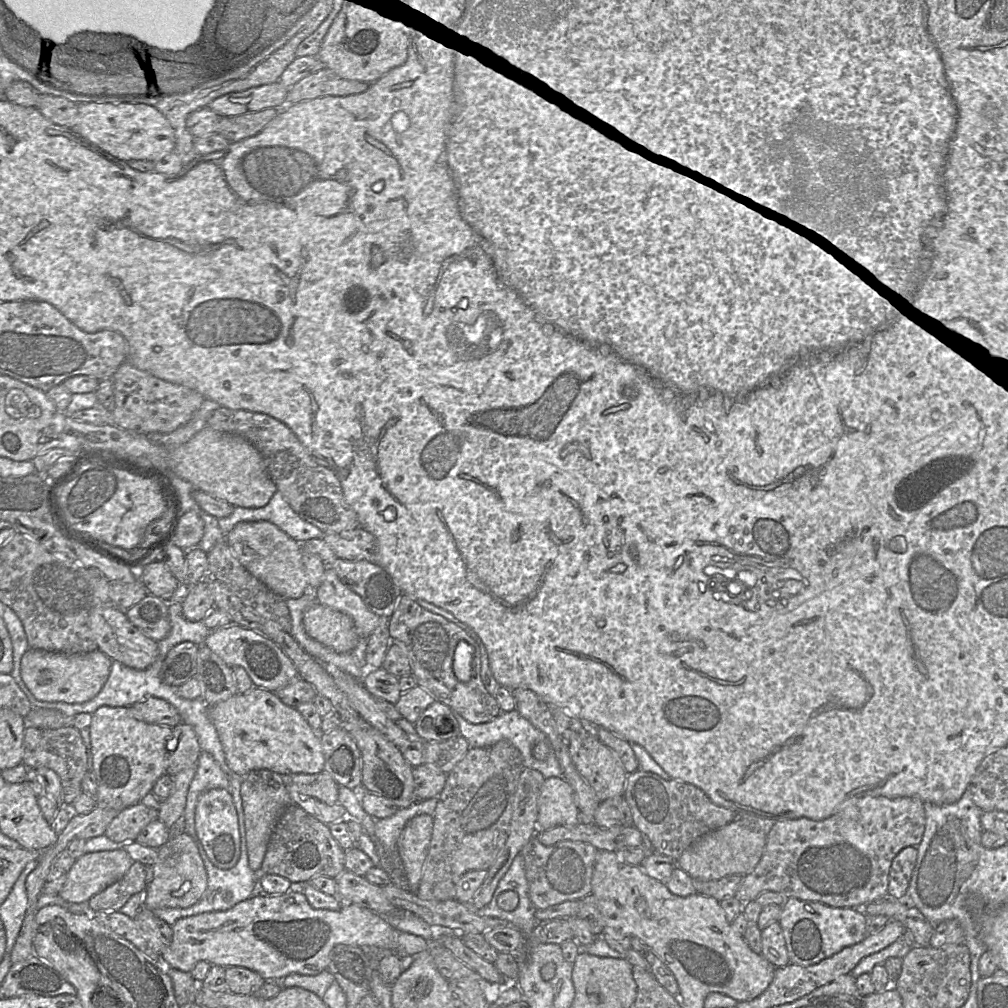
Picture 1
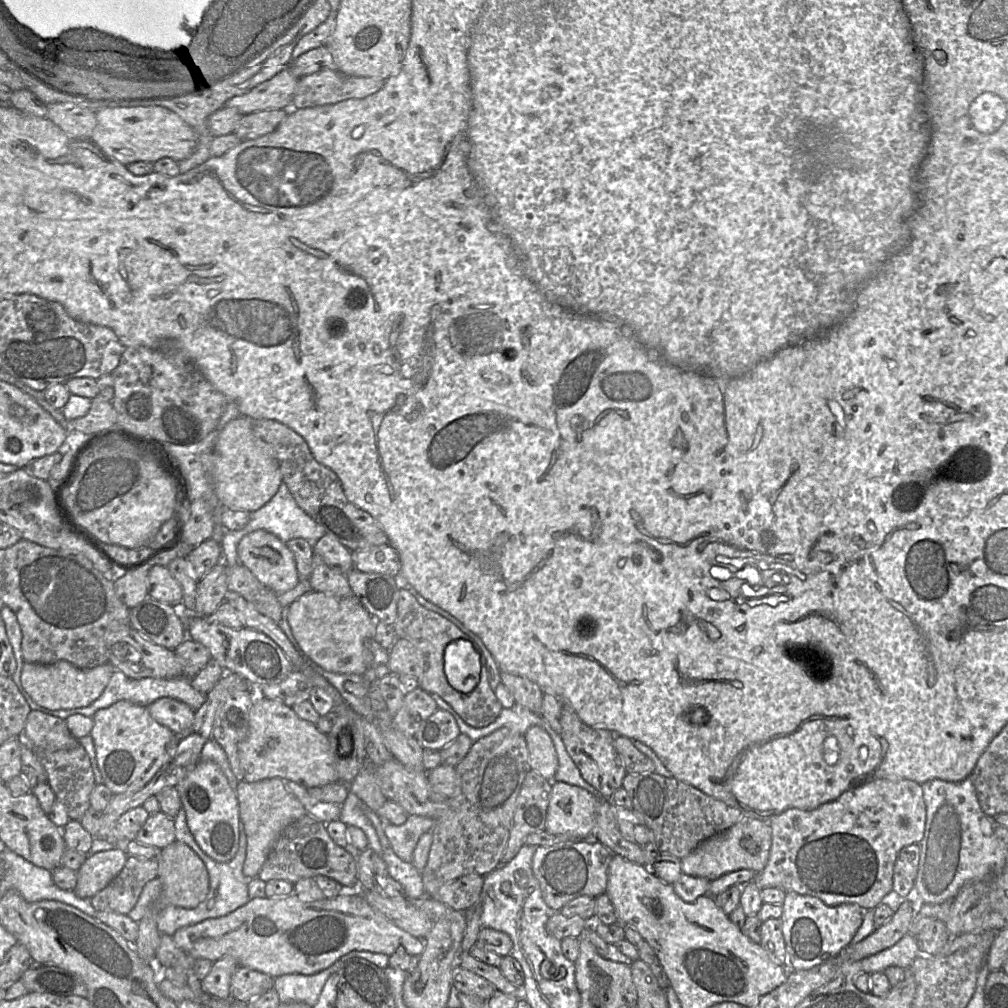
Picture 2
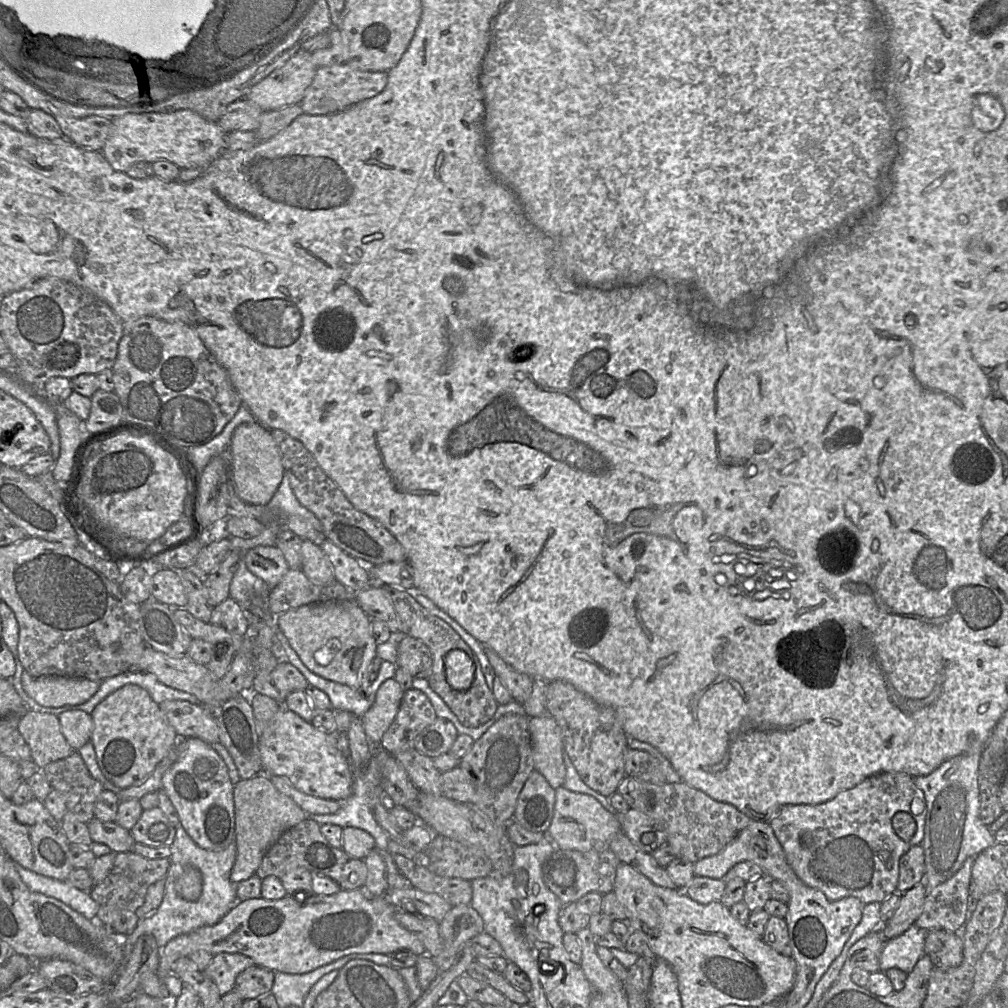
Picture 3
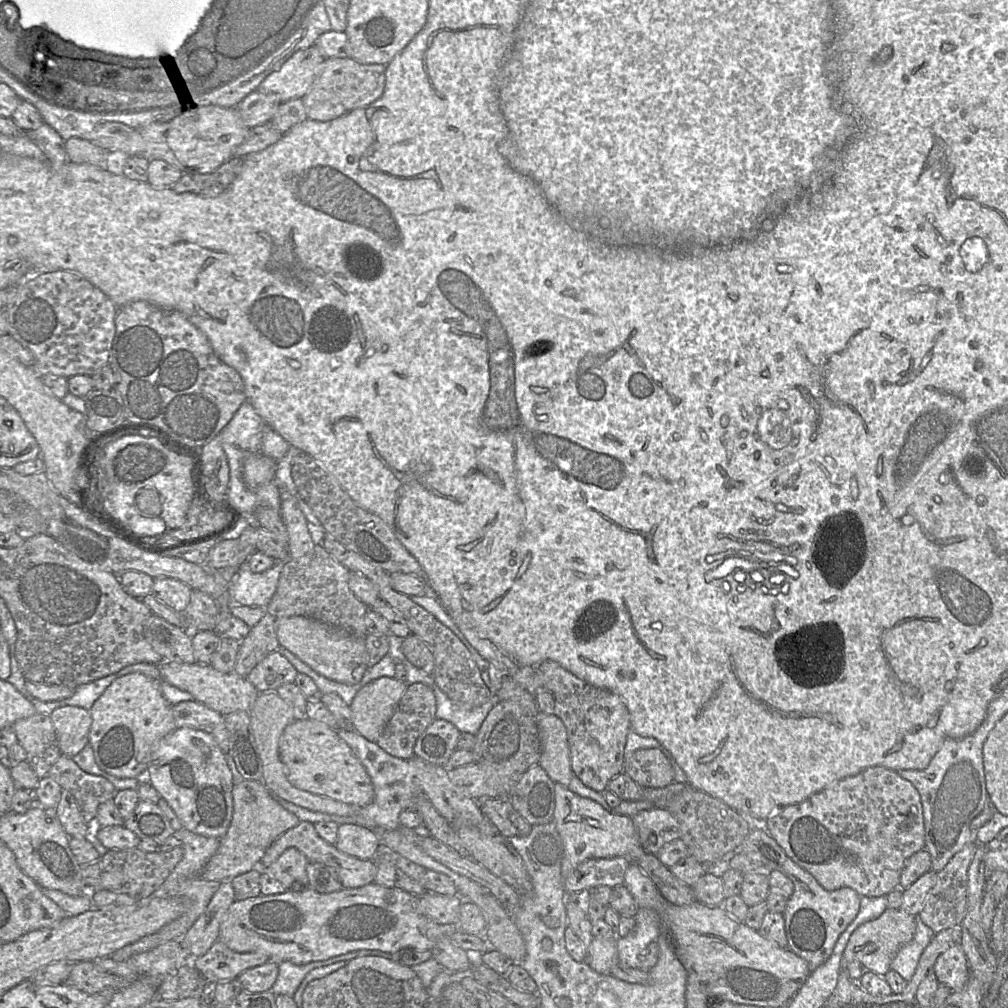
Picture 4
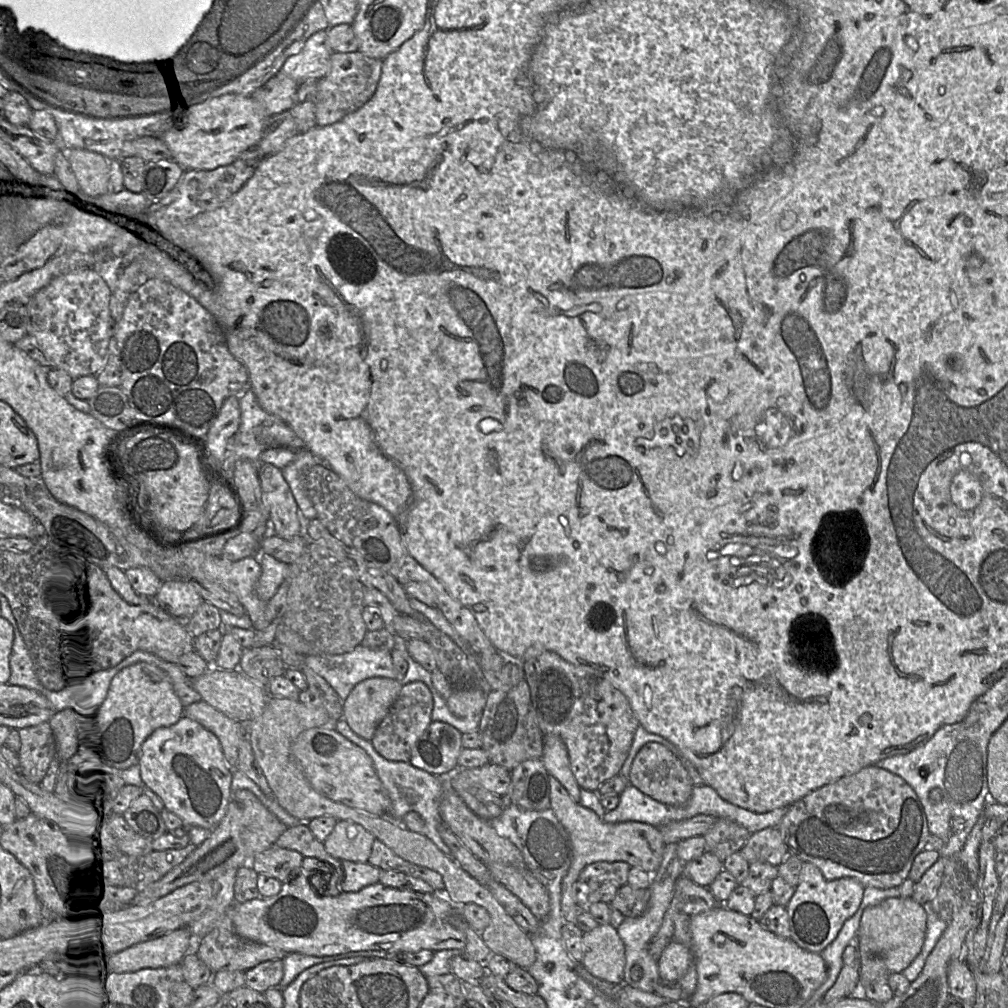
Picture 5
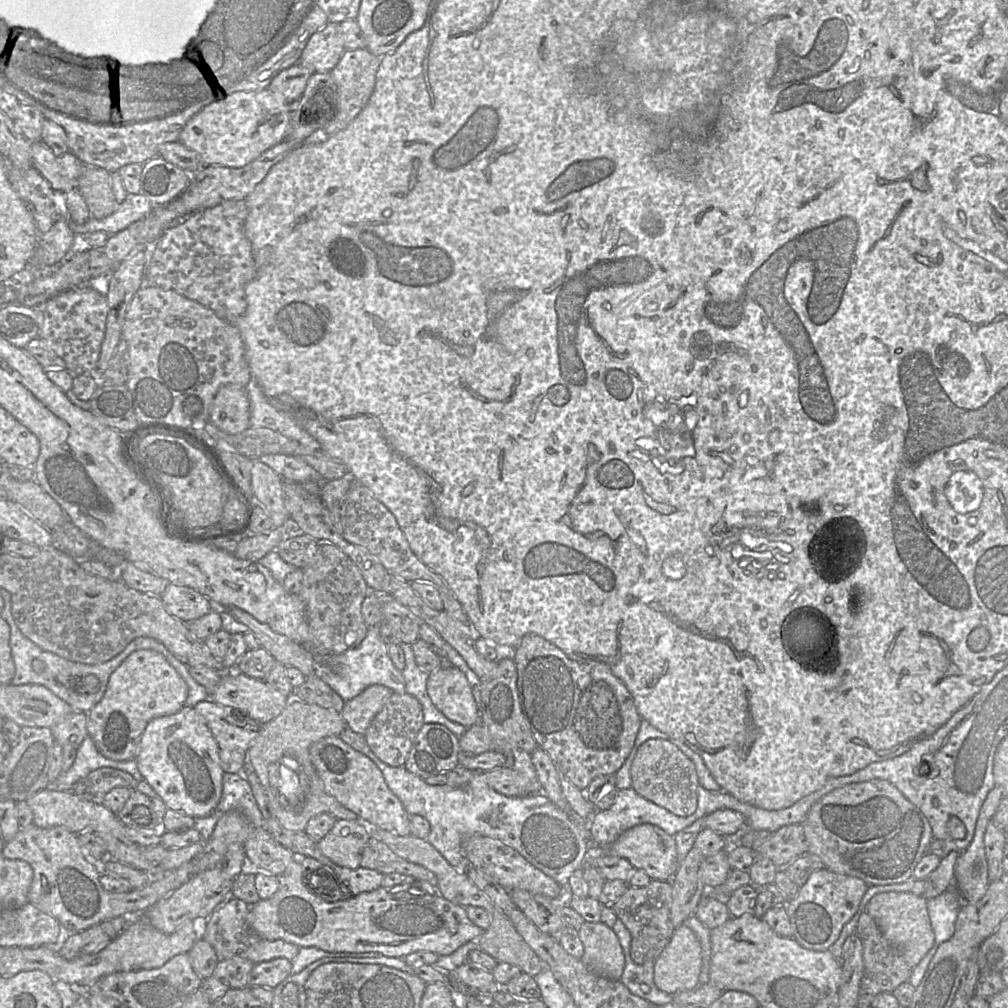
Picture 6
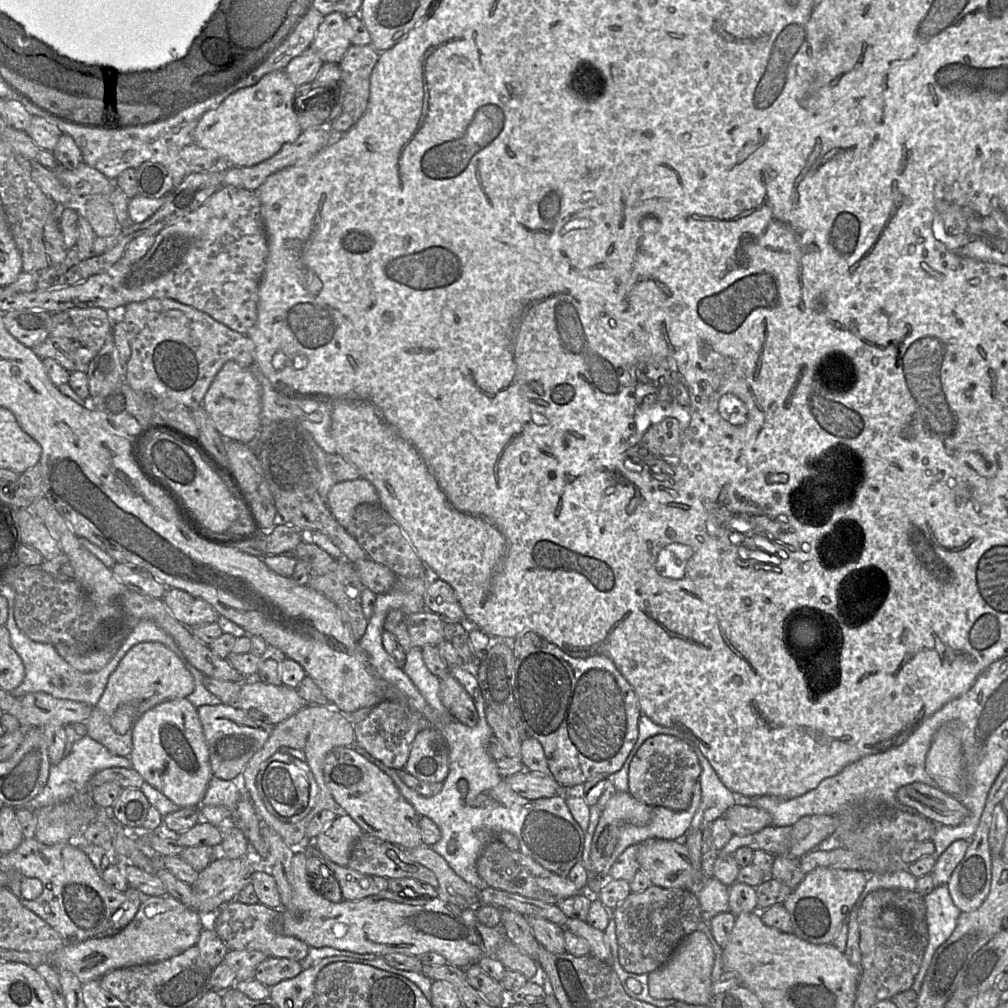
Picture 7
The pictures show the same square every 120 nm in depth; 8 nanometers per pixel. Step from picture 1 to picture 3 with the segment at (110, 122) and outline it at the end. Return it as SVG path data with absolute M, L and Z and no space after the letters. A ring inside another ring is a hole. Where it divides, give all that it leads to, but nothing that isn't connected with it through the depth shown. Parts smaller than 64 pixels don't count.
M187 109L168 113L128 113L111 120L113 131L101 151L114 170L125 173L137 162L159 160L168 160L180 169L206 169L221 156L228 134L217 122Z

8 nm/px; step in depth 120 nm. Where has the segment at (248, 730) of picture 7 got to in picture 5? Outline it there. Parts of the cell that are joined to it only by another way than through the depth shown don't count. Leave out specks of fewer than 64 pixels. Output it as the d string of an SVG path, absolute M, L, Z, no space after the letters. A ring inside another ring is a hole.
M203 699L184 707L183 715L212 732L220 741L229 768L237 769L239 743L247 736L247 725L228 717Z

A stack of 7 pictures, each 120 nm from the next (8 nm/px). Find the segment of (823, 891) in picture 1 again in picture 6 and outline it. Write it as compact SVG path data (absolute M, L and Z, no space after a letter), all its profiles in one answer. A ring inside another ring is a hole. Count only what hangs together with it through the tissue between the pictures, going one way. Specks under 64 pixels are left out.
M886 780L852 783L837 788L815 802L801 823L807 853L817 856L826 869L863 880L868 886L889 885L913 878L913 871L934 838L923 813Z

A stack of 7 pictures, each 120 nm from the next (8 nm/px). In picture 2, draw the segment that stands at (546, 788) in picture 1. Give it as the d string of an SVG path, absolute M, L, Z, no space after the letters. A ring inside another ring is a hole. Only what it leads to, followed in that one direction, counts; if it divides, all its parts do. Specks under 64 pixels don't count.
M561 781L552 782L545 830L593 839L597 797L585 789Z

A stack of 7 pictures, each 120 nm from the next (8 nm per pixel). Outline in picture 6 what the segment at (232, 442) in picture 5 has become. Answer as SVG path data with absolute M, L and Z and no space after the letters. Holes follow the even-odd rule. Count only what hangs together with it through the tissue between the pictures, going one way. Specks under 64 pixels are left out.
M251 377L246 392L250 404L250 427L269 428L299 442L306 449L321 450L319 442L299 424L294 416L277 409L269 402L255 378Z

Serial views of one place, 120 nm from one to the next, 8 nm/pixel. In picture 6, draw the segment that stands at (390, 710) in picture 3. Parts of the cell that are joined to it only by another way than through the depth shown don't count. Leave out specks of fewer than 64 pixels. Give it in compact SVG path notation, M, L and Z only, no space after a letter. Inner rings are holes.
M374 684L347 701L341 712L347 727L364 736L374 717L393 693L386 686Z

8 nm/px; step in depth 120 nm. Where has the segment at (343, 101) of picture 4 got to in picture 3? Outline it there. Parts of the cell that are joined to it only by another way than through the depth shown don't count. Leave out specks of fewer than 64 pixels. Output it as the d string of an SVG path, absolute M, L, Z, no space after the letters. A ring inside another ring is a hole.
M345 63L318 67L299 105L309 115L328 115L381 93L388 83L388 72L360 71Z

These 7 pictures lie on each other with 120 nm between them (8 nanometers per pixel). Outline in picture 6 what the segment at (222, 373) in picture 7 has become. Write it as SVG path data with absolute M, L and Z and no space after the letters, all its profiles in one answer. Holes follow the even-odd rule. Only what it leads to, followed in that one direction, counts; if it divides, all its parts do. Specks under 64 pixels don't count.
M226 384L213 399L209 420L227 434L238 434L250 427L249 407L246 387Z

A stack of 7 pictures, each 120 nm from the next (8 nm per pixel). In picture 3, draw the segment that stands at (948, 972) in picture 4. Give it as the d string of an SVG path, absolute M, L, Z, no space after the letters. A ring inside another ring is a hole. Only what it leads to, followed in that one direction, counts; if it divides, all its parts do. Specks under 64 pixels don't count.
M945 930L927 931L924 951L935 969L957 967L963 960L962 934Z

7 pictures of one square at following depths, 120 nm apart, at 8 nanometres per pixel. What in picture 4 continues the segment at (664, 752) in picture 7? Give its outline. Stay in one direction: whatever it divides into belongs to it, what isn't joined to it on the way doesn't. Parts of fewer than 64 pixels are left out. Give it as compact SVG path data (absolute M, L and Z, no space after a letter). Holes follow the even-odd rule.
M658 748L636 750L624 771L643 787L663 788L674 782L674 769L667 756Z

